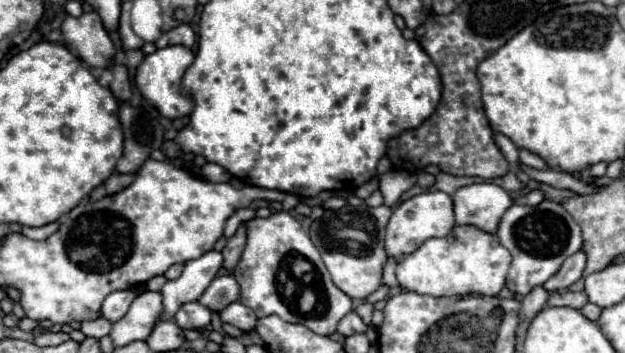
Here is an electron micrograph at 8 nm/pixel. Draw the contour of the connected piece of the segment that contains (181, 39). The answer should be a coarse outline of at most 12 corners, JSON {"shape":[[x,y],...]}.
{"shape":[[189,25],[163,33],[155,45],[193,47],[195,33]]}

